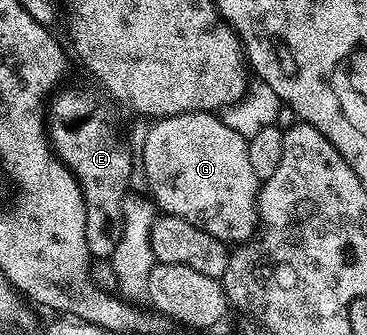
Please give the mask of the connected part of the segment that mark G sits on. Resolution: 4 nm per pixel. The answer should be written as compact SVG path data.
M190 111L184 115L168 115L150 124L143 139L143 171L151 186L150 198L160 212L176 215L217 237L222 243L246 243L255 234L259 222L257 204L261 182L249 165L248 140L241 133L229 129L218 114L209 111Z

